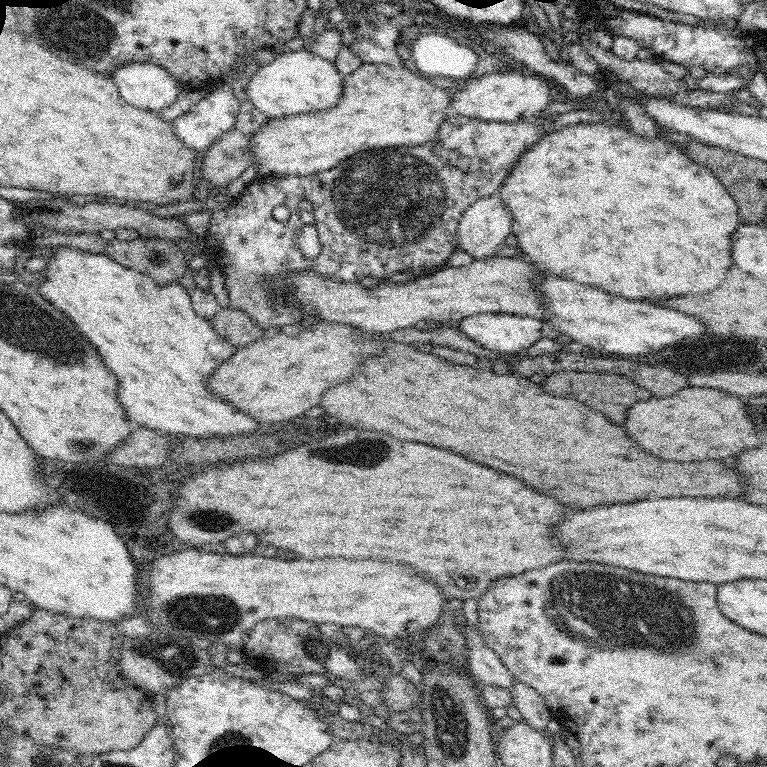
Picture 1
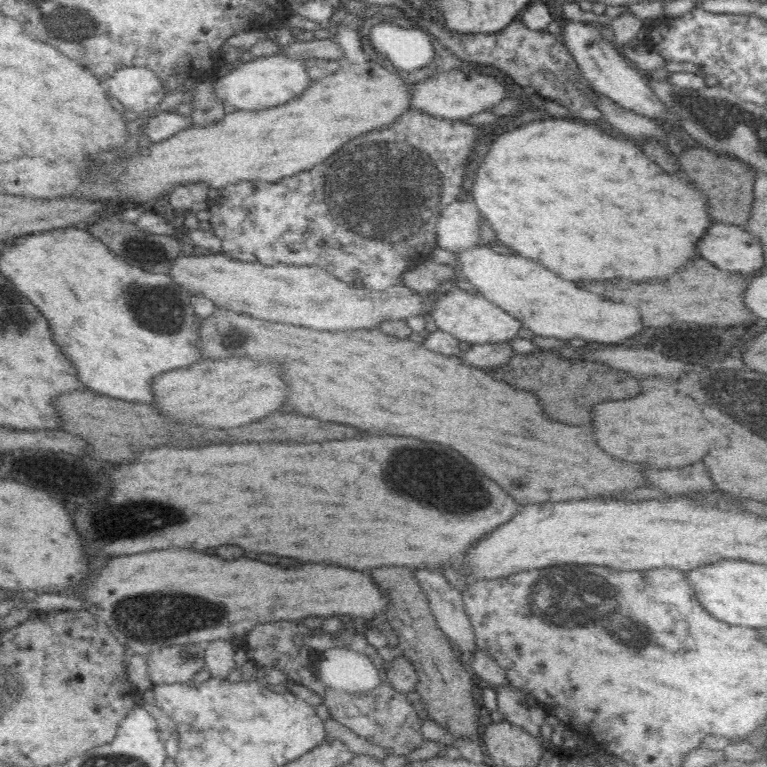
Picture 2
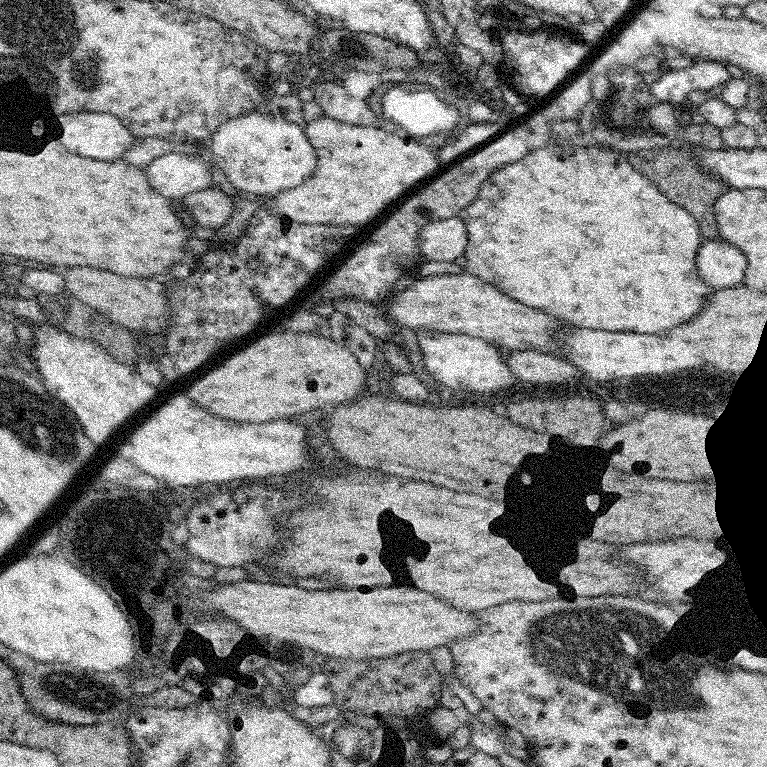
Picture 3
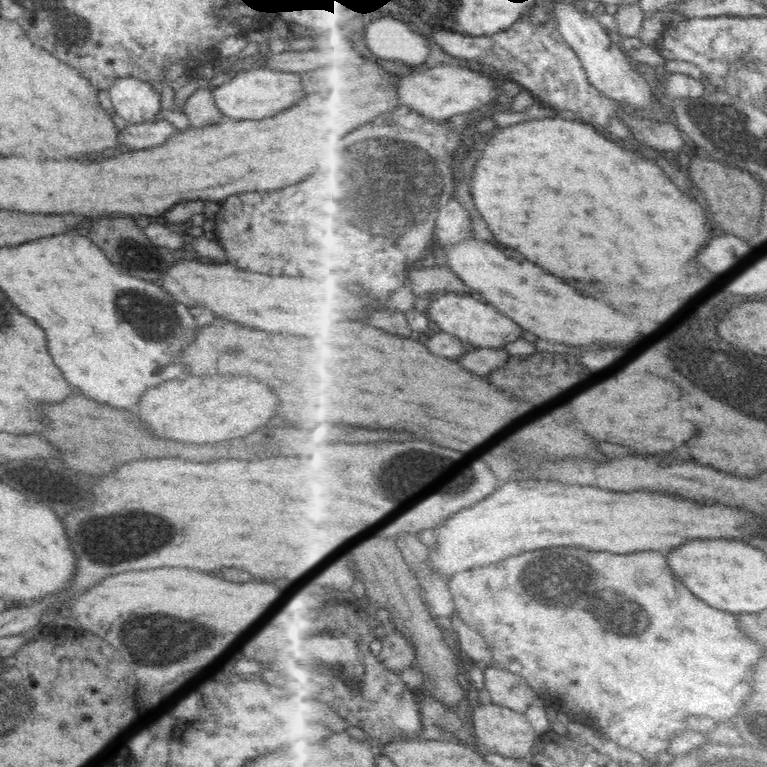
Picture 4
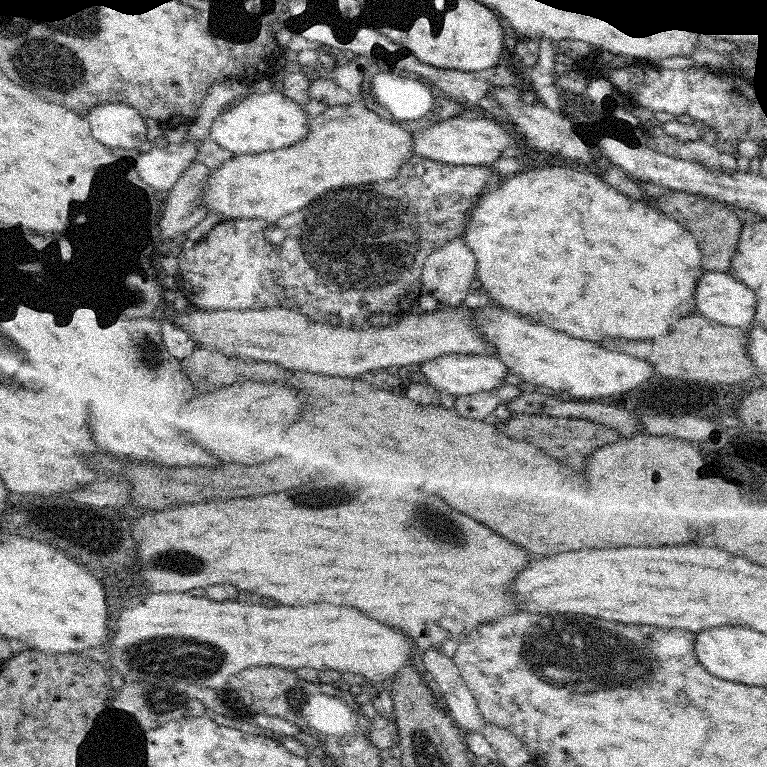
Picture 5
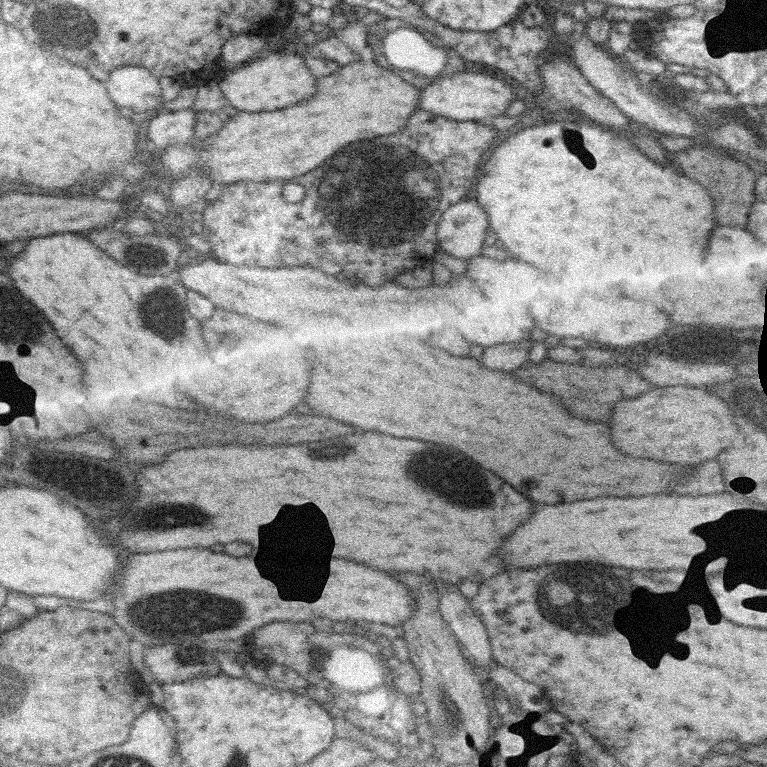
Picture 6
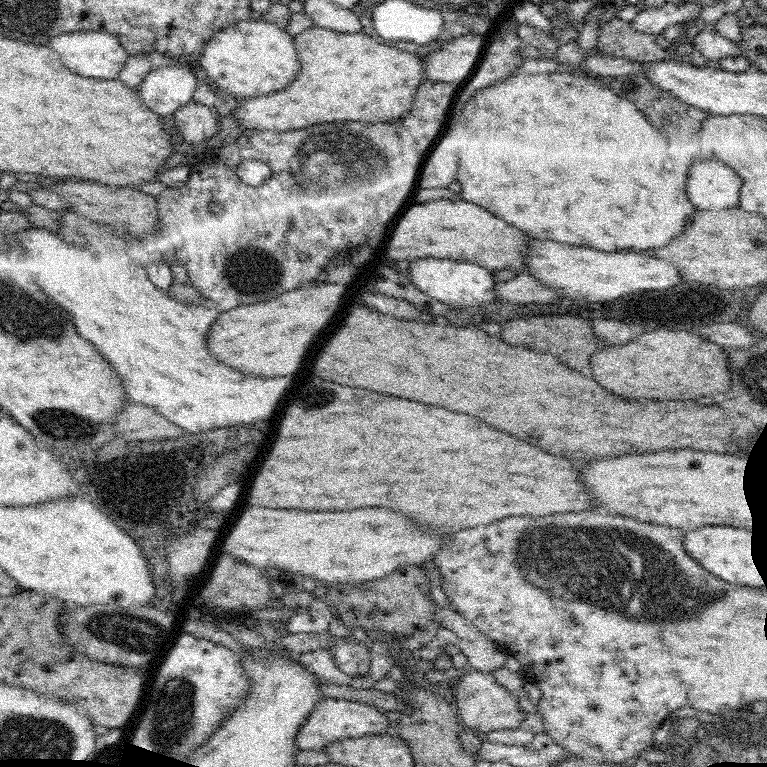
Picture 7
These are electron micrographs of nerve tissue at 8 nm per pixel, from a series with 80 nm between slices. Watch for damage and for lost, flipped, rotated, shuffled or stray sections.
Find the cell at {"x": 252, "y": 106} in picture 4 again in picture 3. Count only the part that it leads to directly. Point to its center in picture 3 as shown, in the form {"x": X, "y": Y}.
{"x": 263, "y": 154}

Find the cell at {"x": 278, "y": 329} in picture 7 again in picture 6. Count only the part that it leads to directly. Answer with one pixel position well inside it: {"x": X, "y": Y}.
{"x": 255, "y": 386}

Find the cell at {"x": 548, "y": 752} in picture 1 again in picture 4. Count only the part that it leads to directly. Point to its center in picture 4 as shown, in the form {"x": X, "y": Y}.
{"x": 507, "y": 732}

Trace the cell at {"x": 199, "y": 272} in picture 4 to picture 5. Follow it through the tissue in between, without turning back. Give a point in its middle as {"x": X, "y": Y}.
{"x": 279, "y": 335}

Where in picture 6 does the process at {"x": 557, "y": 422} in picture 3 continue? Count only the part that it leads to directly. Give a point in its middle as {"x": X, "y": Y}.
{"x": 605, "y": 384}

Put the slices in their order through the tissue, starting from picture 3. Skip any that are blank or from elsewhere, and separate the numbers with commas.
3, 7, 1, 5, 6, 2, 4

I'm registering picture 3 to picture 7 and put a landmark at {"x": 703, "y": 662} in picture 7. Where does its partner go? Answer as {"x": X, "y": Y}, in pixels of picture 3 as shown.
{"x": 696, "y": 741}

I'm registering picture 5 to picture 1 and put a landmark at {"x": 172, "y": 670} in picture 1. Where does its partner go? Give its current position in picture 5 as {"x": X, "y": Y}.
{"x": 155, "y": 713}

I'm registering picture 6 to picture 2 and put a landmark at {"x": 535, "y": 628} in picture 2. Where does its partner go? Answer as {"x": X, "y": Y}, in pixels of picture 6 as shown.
{"x": 541, "y": 627}

